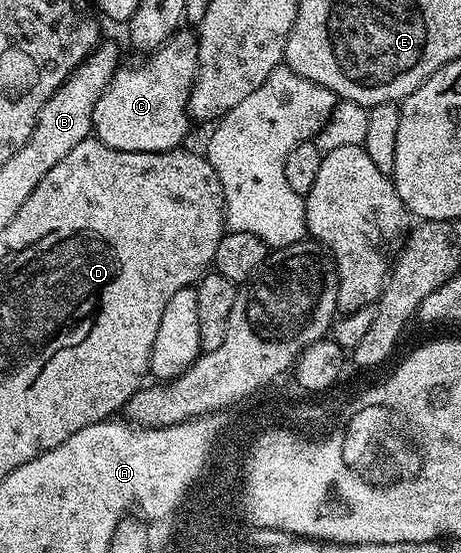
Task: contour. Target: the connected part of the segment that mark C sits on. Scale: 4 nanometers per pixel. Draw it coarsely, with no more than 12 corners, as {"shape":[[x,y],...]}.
{"shape":[[180,29],[120,65],[94,137],[121,152],[178,150],[199,60]]}

